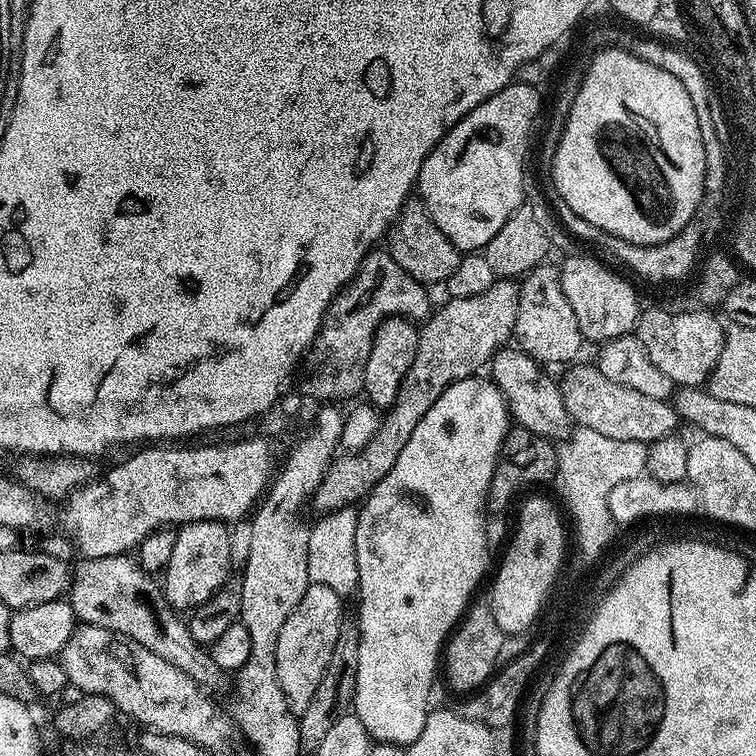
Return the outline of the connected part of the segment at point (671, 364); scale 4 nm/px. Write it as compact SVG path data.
M664 306L652 308L649 312L648 309L641 311L638 321L638 335L642 346L646 350L650 362L654 362L654 366L658 366L658 370L662 370L662 374L666 374L666 378L670 378L673 385L685 388L703 385L716 368L718 358L724 349L726 328L725 325L720 325L712 315L713 313L708 310L698 313L672 314Z

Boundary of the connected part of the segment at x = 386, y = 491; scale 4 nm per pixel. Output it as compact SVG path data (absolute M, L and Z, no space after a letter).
M467 376L464 380L459 380L450 385L442 394L442 398L438 398L438 402L434 402L434 406L430 406L430 410L426 410L426 414L418 422L418 426L414 426L414 434L410 434L410 442L406 442L406 446L402 446L402 454L398 454L398 462L394 462L394 466L390 470L390 474L386 474L386 478L382 478L372 488L371 492L364 497L358 508L356 518L356 565L358 566L358 574L360 582L358 585L358 596L360 592L360 618L358 617L358 625L360 630L360 641L358 642L358 678L356 679L356 695L354 697L354 715L362 722L362 726L368 732L369 737L373 741L390 742L391 744L403 744L405 746L412 744L418 738L418 734L422 734L422 726L426 726L426 718L430 711L428 705L428 691L432 688L432 679L438 676L438 665L442 660L442 653L446 647L446 641L450 633L460 623L466 609L469 607L470 601L473 599L472 591L480 584L480 579L484 576L484 571L488 568L488 524L484 521L486 517L486 509L488 506L488 491L490 490L490 482L494 478L494 470L500 462L500 457L504 450L504 439L508 437L510 431L510 413L508 403L504 401L504 395L498 390L498 386L493 384L491 379L484 378L480 380L476 376Z

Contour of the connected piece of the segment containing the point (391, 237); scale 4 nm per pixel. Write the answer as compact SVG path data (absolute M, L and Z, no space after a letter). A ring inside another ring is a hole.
M416 198L409 199L392 225L386 237L386 251L398 266L402 266L402 270L406 270L406 274L410 274L410 278L425 286L447 282L458 270L462 259L462 253L452 245L450 238L446 238L446 234L442 234L442 230L438 230L438 226L434 226L423 203Z

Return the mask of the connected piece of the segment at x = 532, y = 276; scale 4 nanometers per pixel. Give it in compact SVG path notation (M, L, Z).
M552 262L539 264L533 272L529 272L519 281L519 286L518 318L514 333L519 351L534 357L541 366L571 365L577 359L575 356L579 354L580 347L585 347L586 341L580 332L578 318L574 318L570 302L566 302L559 267L555 263L552 265Z

